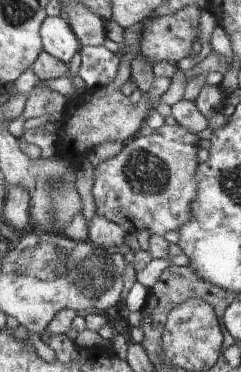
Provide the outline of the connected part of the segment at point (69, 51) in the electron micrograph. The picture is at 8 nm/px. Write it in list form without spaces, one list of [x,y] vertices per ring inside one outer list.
[[[48,16],[43,21],[41,37],[42,50],[66,63],[81,49],[76,34],[60,16]]]

